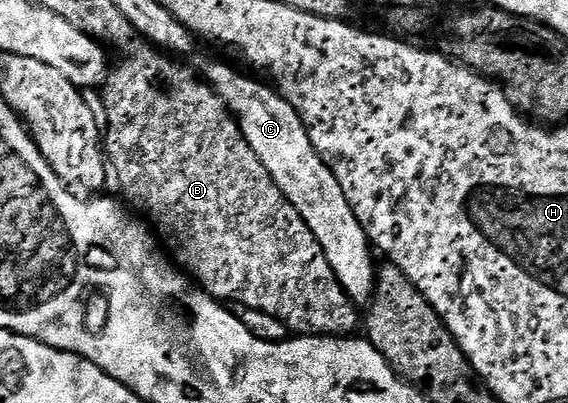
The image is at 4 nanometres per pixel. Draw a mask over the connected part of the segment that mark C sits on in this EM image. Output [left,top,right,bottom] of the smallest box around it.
[198,61,377,306]

